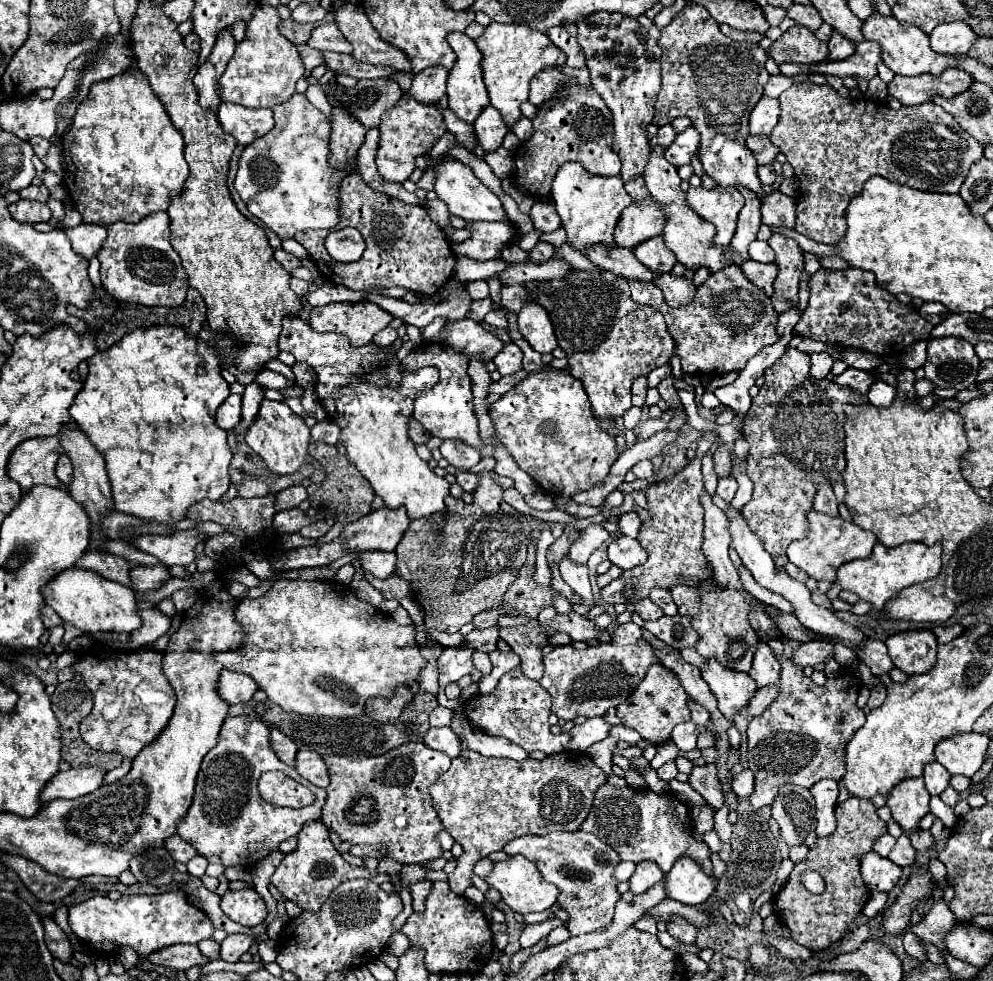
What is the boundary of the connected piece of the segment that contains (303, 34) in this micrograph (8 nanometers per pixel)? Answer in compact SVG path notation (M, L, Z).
M285 19L279 25L279 31L283 37L287 37L293 45L301 45L307 43L307 39L311 37L313 25L311 23L295 23L293 19Z

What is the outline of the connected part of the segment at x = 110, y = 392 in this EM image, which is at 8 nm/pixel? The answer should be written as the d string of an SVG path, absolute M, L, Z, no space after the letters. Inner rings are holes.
M149 327L149 329L135 329L133 333L125 335L119 343L115 343L113 347L109 347L107 351L99 351L95 353L91 359L87 359L89 365L89 375L85 379L83 389L77 393L75 401L69 407L69 415L73 417L73 421L77 423L77 427L89 437L89 441L95 445L95 449L101 453L101 457L105 459L107 465L107 475L111 481L111 493L113 493L113 505L115 511L121 511L125 515L133 515L137 519L145 519L147 525L137 525L137 527L125 527L121 531L121 539L129 545L133 545L133 539L139 535L173 535L175 523L179 523L181 519L187 517L187 511L191 505L199 503L201 499L210 499L211 501L219 500L229 489L229 463L231 463L231 449L227 445L227 431L223 431L221 427L217 427L215 423L215 411L217 407L227 399L229 395L229 383L221 377L221 367L219 367L219 359L215 355L215 351L205 343L197 339L191 339L181 327Z

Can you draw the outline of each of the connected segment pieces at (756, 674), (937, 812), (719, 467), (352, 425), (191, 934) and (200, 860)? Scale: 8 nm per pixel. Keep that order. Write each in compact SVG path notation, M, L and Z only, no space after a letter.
M759 643L759 649L753 659L753 667L751 667L749 675L757 681L759 689L775 685L781 679L781 663L777 661L777 657L773 655L769 645Z
M931 796L930 812L937 818L941 819L945 827L952 829L958 821L958 817L954 814L951 807L945 805L939 796Z
M719 445L719 449L713 453L713 465L715 465L715 473L719 479L731 475L733 463L731 463L731 457L729 457L729 451L725 445Z
M299 317L285 319L283 331L279 335L279 349L293 353L297 361L305 361L315 369L315 373L317 373L315 393L317 393L321 405L325 407L327 417L341 425L339 443L345 445L349 461L353 461L353 465L361 471L361 475L371 483L375 495L385 501L385 507L399 509L403 505L409 513L409 519L425 517L427 521L433 521L435 513L445 515L443 501L449 495L449 483L443 477L437 477L429 469L429 465L415 453L415 443L407 435L407 421L409 421L409 415L413 413L415 393L421 389L429 389L431 383L439 379L437 369L427 367L427 369L421 369L415 373L401 373L395 353L387 355L387 357L379 357L377 353L381 353L381 347L377 347L373 343L353 349L353 347L349 347L349 341L343 339L343 335L315 333L315 331L311 331L309 323Z
M173 891L161 895L121 895L119 901L97 895L69 907L69 923L73 933L99 955L107 957L121 947L131 947L137 951L139 961L147 961L151 953L163 947L175 943L199 943L213 933L209 917L201 909L193 907L185 893Z
M197 855L197 857L193 857L193 859L187 863L187 871L189 871L193 877L203 877L205 867L207 867L207 859L205 859L203 855Z

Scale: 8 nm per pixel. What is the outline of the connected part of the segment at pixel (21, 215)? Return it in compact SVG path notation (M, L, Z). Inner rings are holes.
M17 201L13 205L9 205L9 213L13 219L17 219L19 223L47 223L51 219L51 211L47 207L47 203L39 203L39 201Z

